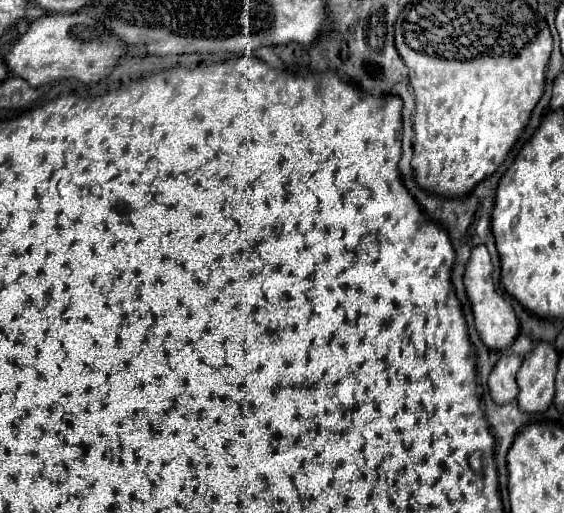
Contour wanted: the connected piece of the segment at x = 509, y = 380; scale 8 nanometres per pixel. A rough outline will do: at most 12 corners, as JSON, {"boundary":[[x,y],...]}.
{"boundary":[[502,356],[488,378],[496,404],[516,400],[520,356]]}

